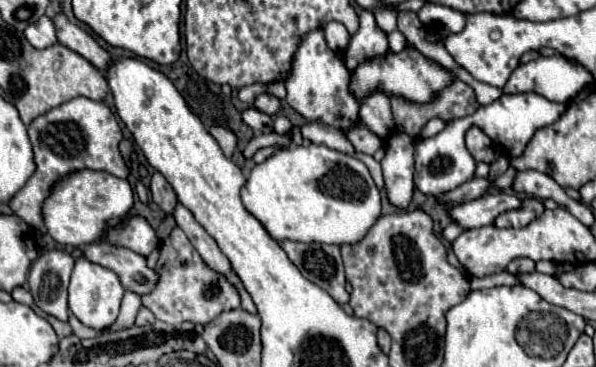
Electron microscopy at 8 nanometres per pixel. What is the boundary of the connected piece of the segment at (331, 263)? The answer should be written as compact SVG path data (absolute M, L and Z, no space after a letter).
M281 241L279 245L293 261L293 265L303 273L303 277L319 285L323 291L327 291L337 303L345 305L349 301L349 293L345 291L343 259L337 245L295 243L295 241Z

